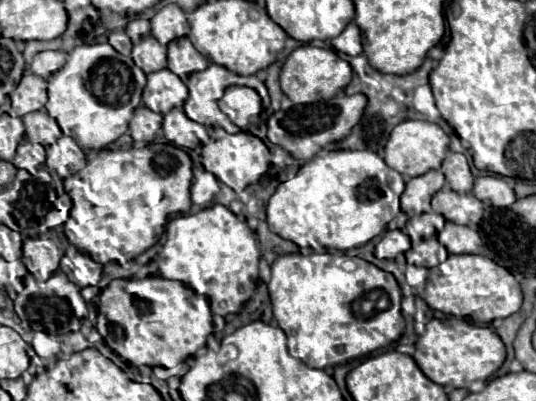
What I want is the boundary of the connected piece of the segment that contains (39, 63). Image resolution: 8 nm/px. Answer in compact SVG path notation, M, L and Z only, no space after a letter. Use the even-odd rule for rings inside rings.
M42 51L34 57L30 69L34 75L48 79L54 71L58 71L62 67L62 63L66 63L66 53L64 51Z

